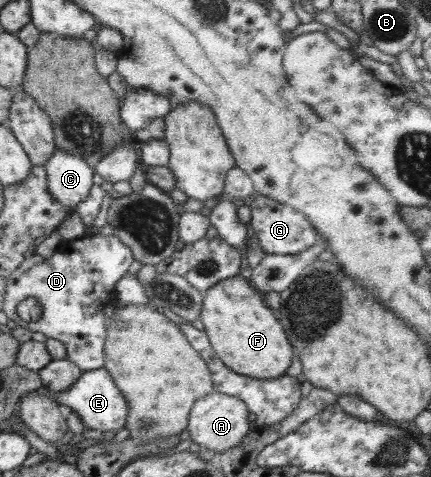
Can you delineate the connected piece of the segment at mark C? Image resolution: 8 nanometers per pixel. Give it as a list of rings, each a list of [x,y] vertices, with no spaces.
[[[60,149],[55,151],[52,157],[49,157],[44,166],[47,173],[47,186],[54,200],[76,212],[76,206],[86,200],[90,193],[93,186],[92,176],[95,174],[95,170],[81,157],[70,155]]]

